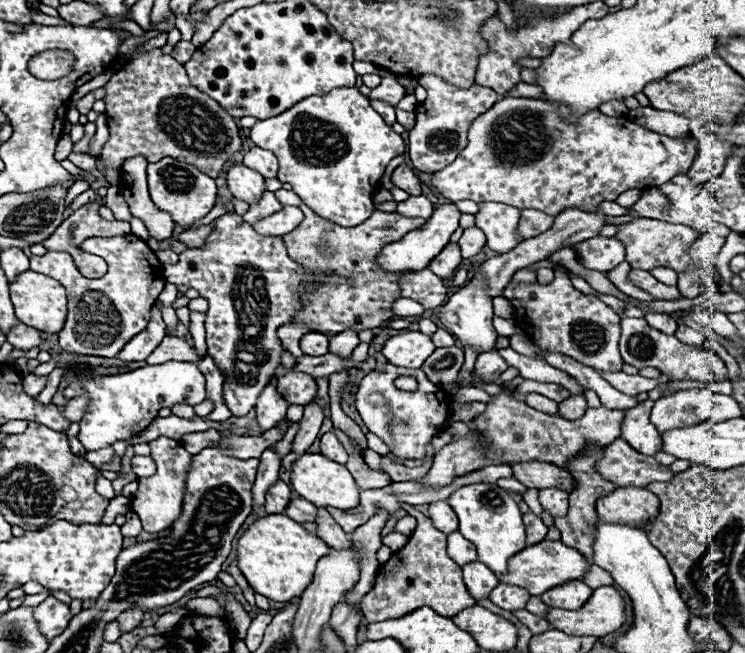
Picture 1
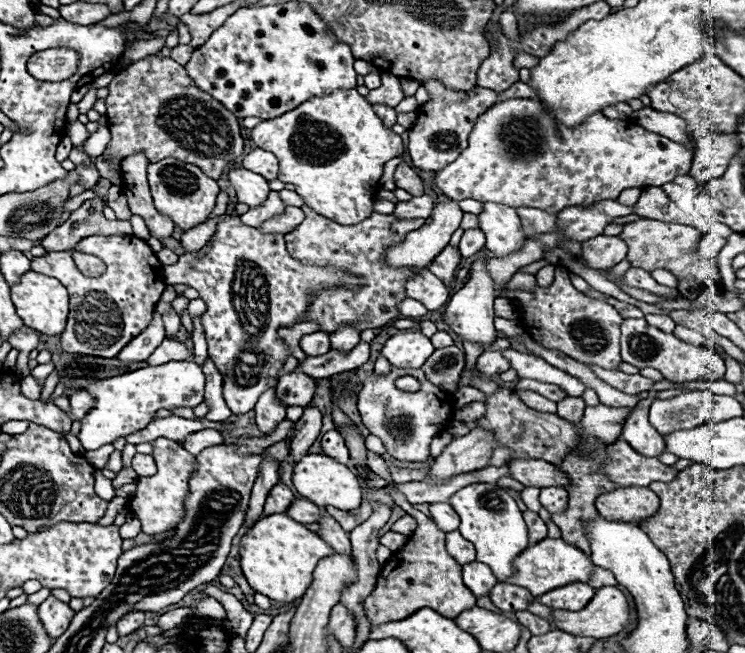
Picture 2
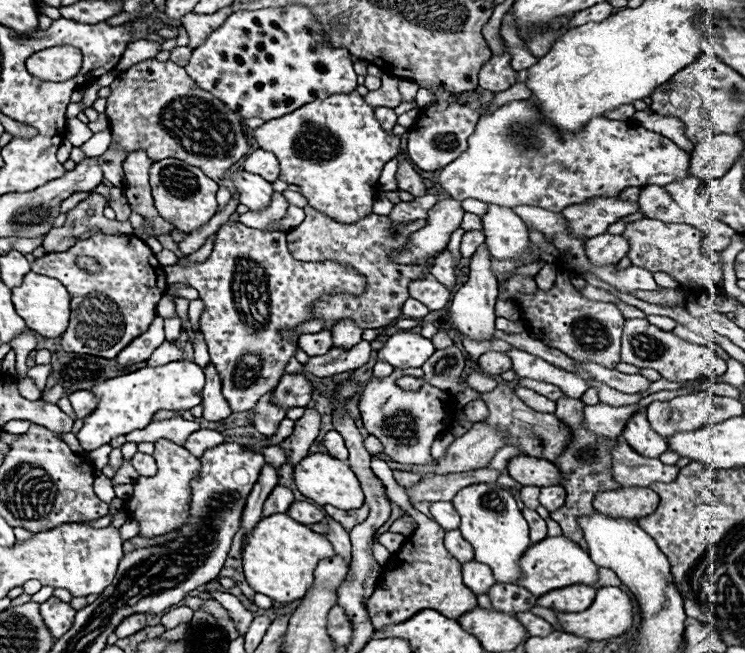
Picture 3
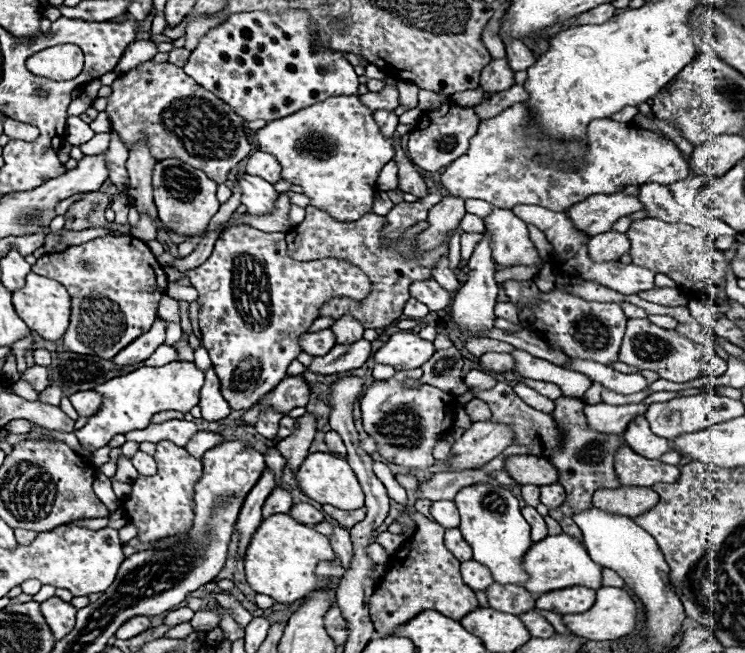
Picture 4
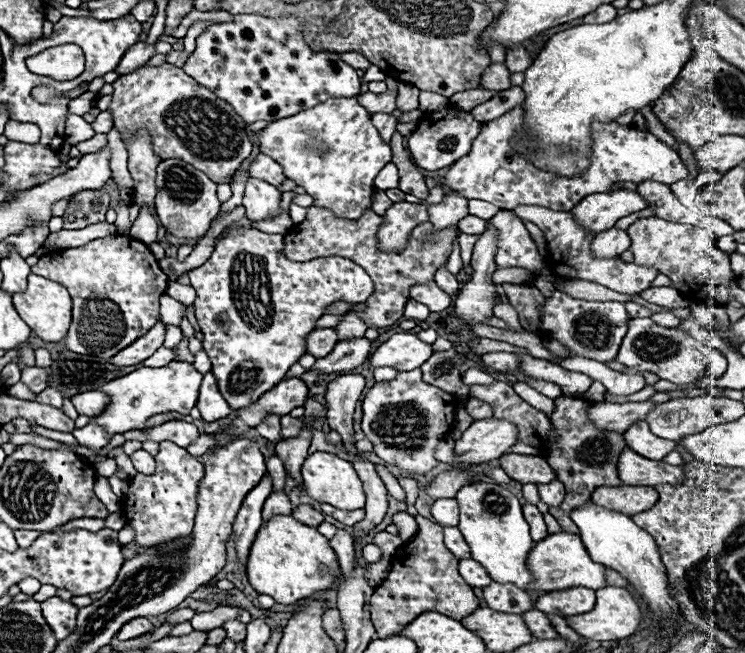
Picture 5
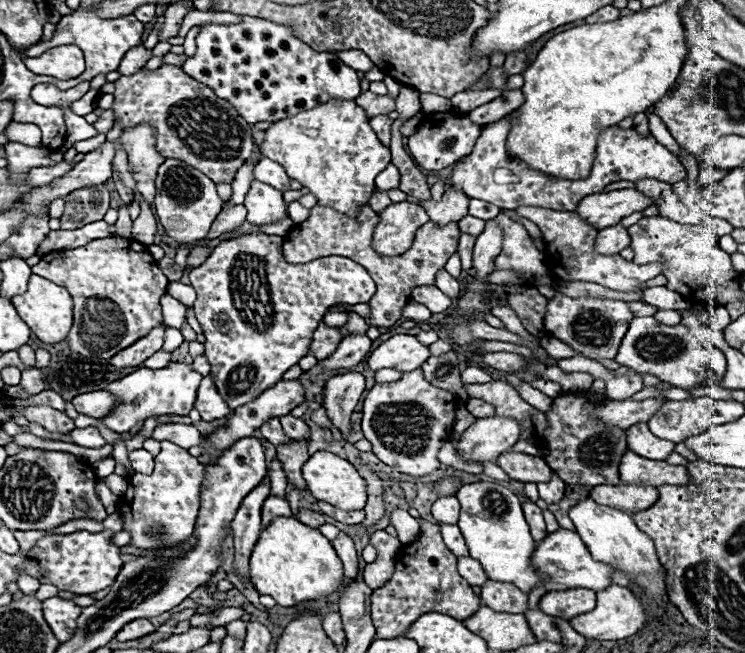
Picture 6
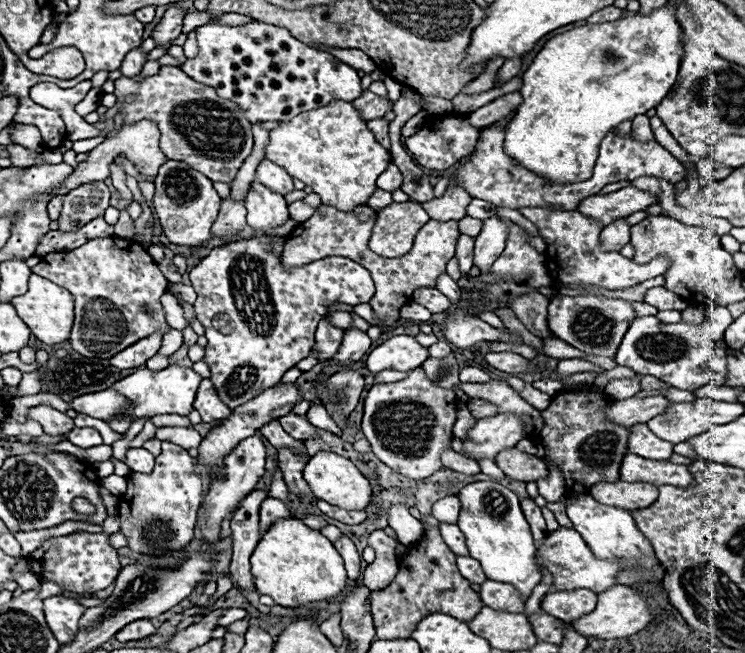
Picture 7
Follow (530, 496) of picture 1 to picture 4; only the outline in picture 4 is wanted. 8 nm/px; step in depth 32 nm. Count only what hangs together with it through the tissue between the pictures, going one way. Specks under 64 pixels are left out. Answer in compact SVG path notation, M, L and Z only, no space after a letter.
M524 485L521 486L521 496L527 506L537 507L540 503L540 490L538 486Z

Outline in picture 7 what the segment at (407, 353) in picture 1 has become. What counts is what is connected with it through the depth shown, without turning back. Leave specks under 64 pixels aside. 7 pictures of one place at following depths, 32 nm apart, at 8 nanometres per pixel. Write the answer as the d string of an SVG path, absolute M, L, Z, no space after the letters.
M392 336L378 348L374 348L366 360L366 366L372 374L378 374L380 370L402 370L410 372L418 368L428 358L428 348L420 346L414 336Z

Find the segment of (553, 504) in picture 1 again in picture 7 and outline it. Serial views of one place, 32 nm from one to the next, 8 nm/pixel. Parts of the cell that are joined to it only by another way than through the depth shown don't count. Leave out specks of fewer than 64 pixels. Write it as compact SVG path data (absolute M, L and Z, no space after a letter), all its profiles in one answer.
M548 464L548 478L544 480L538 480L538 490L540 490L540 496L546 498L546 502L560 502L562 496L566 494L566 484L562 480L562 474L558 472L558 468L554 468L552 464Z

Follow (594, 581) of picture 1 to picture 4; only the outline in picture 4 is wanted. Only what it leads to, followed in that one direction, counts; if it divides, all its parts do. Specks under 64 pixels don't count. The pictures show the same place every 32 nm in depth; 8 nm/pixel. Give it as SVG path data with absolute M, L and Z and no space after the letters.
M602 568L602 586L618 586L618 588L622 588L624 582L616 572Z

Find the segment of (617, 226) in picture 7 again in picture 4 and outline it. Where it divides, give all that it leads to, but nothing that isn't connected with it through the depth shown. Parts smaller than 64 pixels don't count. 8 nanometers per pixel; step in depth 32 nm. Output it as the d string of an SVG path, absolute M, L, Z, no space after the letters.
M604 232L592 236L588 242L588 254L594 262L616 262L630 250L630 240L618 232Z

